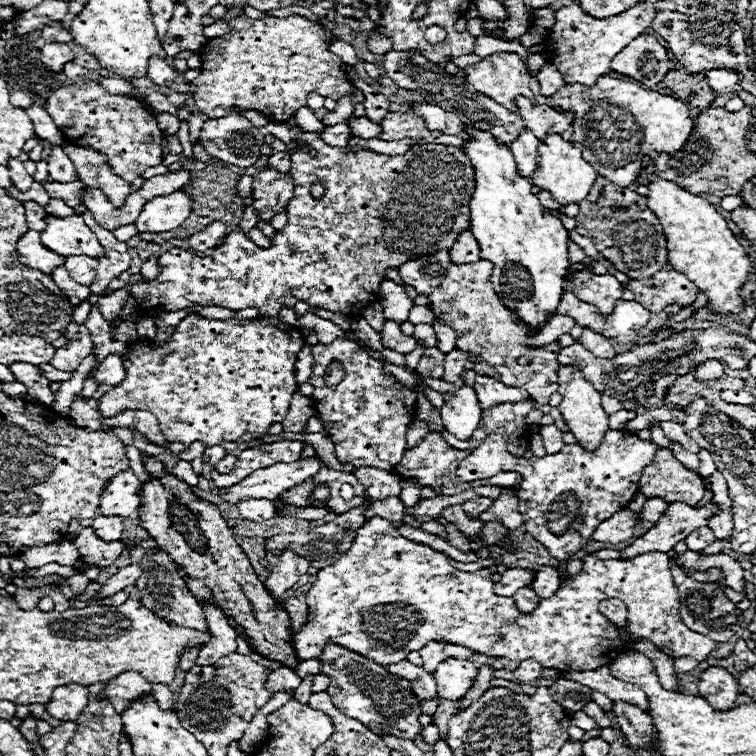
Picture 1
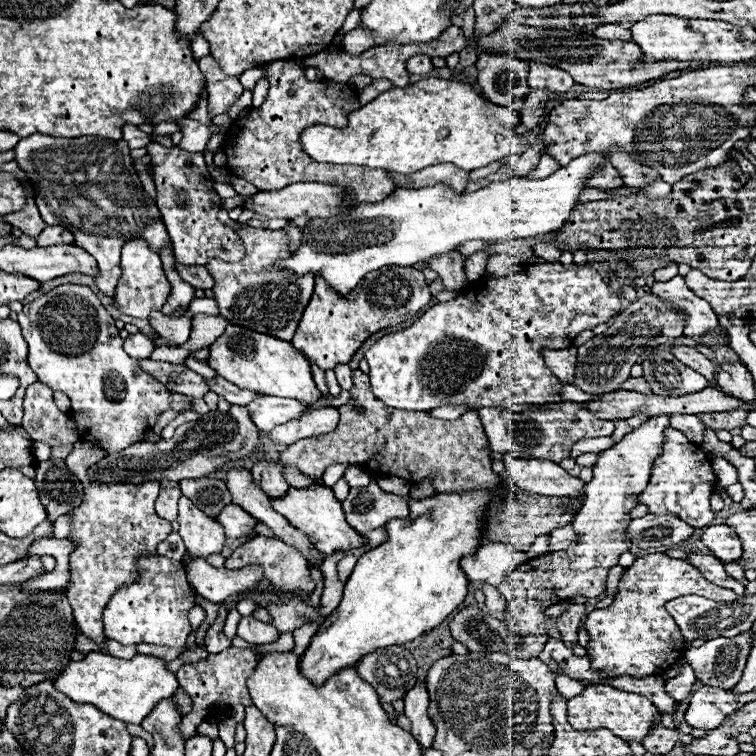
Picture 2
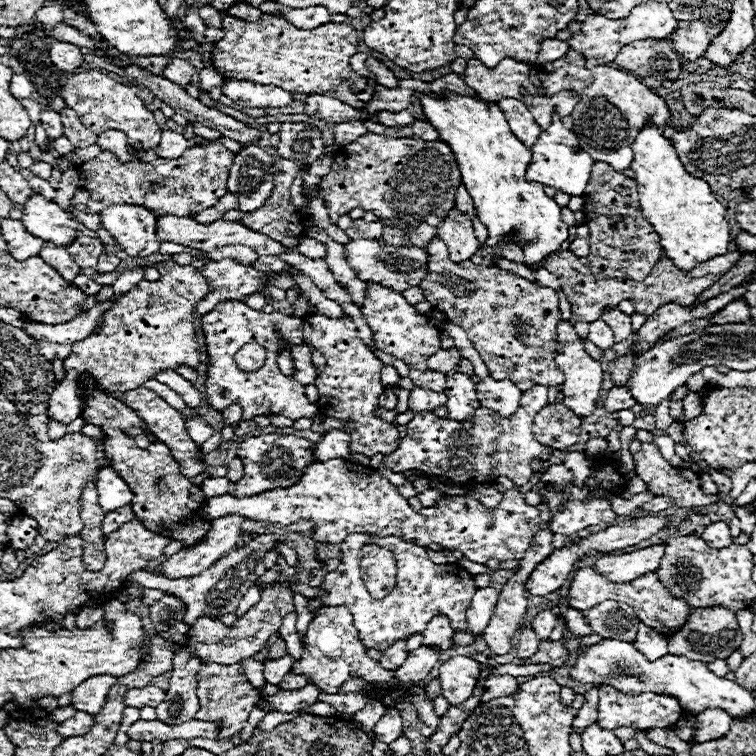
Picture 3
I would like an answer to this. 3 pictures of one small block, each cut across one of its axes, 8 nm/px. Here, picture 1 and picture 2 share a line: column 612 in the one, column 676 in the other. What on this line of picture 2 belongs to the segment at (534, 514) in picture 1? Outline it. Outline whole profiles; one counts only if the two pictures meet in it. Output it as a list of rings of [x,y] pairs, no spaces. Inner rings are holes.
[[[666,428],[662,440],[662,454],[654,460],[650,482],[638,496],[640,504],[648,506],[648,512],[676,512],[684,522],[694,528],[710,526],[716,512],[710,510],[710,496],[716,486],[716,476],[710,468],[710,456],[698,444],[690,442],[682,432]]]

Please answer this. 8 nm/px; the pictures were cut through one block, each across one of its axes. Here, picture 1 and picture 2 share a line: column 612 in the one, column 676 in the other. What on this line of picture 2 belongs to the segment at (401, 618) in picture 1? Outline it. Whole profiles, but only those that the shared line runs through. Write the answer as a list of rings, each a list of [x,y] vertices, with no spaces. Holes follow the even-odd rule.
[[[648,554],[638,558],[622,574],[616,600],[608,608],[588,612],[584,620],[584,628],[590,636],[586,652],[592,668],[604,678],[628,676],[638,680],[668,670],[680,660],[686,648],[684,644],[678,644],[682,638],[680,630],[664,606],[666,602],[688,594],[698,594],[714,602],[732,602],[738,598],[732,590],[704,580],[686,560],[674,560],[666,554]]]

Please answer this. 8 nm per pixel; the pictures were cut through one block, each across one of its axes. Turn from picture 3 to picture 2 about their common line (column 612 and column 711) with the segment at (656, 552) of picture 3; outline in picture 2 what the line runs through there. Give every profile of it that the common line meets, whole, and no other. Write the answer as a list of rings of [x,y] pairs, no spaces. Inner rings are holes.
[[[686,554],[686,560],[696,570],[700,570],[706,580],[712,580],[714,584],[718,584],[722,588],[732,588],[738,596],[744,594],[744,586],[724,572],[724,562],[718,560],[716,556],[712,556],[712,554]]]

